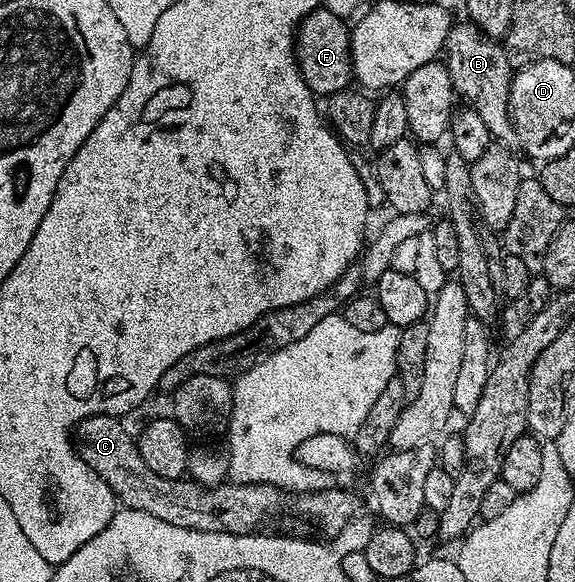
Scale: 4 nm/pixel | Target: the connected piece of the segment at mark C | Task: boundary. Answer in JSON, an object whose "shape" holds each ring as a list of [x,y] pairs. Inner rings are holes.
{"shape":[[[94,414],[79,423],[73,431],[73,445],[81,460],[93,468],[105,484],[115,493],[116,499],[128,510],[149,512],[149,516],[157,516],[157,520],[165,520],[165,524],[177,524],[177,528],[189,528],[201,532],[225,532],[226,534],[249,534],[260,529],[262,522],[267,522],[283,506],[284,491],[275,486],[265,484],[224,484],[221,486],[201,486],[194,480],[182,478],[166,478],[157,476],[145,460],[141,460],[139,443],[122,426],[120,419],[114,414]]]}

